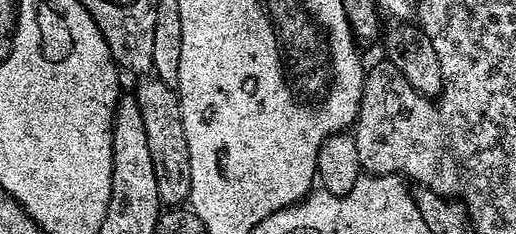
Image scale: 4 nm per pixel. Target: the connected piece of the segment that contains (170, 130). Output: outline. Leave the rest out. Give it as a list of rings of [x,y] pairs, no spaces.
[[[143,77],[133,88],[137,109],[141,109],[141,121],[145,121],[145,141],[153,157],[153,173],[157,177],[160,204],[175,209],[186,204],[191,197],[191,170],[189,169],[189,145],[185,141],[185,125],[179,108],[178,90],[165,81]]]

